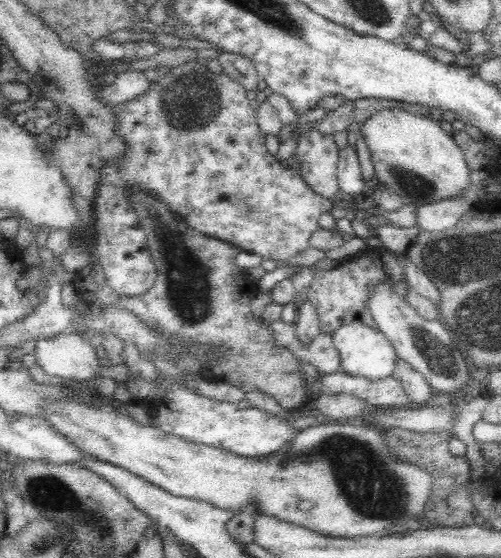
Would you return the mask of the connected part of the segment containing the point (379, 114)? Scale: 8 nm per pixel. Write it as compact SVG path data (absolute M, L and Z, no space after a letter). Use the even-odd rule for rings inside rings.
M388 108L377 111L372 117L369 117L357 133L365 137L371 153L375 177L386 188L398 191L398 195L405 204L414 204L418 208L428 203L436 203L436 201L460 199L460 197L464 197L466 190L470 189L471 169L465 162L462 148L454 141L452 133L441 122L405 112L400 108Z

